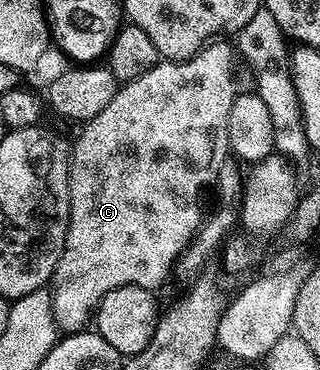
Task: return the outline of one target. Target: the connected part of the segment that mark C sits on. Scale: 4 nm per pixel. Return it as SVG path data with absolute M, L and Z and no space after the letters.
M211 41L200 48L192 58L177 61L159 61L144 77L136 77L131 83L123 83L118 91L92 117L87 123L81 124L78 140L73 140L70 153L70 224L66 230L66 248L60 257L60 261L54 270L52 280L52 294L50 300L54 309L54 322L58 325L59 332L77 333L91 322L92 312L97 308L105 295L112 289L120 289L129 283L139 285L155 285L171 278L174 262L180 257L184 248L194 240L200 224L203 222L204 214L198 208L198 194L202 186L213 184L214 179L220 173L220 165L228 157L228 117L232 110L232 103L236 94L234 88L234 59L236 61L236 47L233 42L218 43L222 41Z

